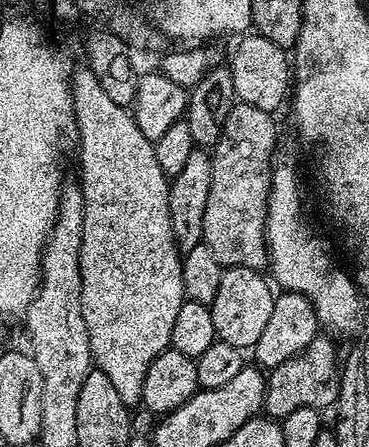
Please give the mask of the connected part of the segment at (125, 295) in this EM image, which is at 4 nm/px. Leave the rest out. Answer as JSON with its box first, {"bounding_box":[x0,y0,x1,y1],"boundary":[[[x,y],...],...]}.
{"bounding_box":[70,66,186,406],"boundary":[[[89,66],[75,67],[70,77],[70,93],[72,94],[72,104],[74,106],[74,118],[76,121],[76,133],[78,132],[78,160],[82,163],[82,180],[80,187],[82,197],[86,205],[84,206],[84,238],[80,242],[80,266],[82,267],[82,313],[84,314],[84,326],[88,326],[90,331],[90,354],[93,363],[116,386],[116,391],[120,393],[120,398],[127,406],[134,406],[142,399],[144,390],[144,374],[148,372],[148,366],[161,352],[170,347],[172,338],[172,326],[176,323],[176,314],[180,310],[182,301],[186,299],[184,290],[184,278],[182,277],[182,257],[183,253],[178,250],[178,243],[172,234],[172,218],[168,210],[168,194],[170,193],[170,180],[160,170],[160,162],[156,160],[156,150],[154,141],[146,136],[136,126],[133,115],[127,109],[116,106],[112,98],[108,98],[108,93],[96,82],[96,74],[92,74]]]}

